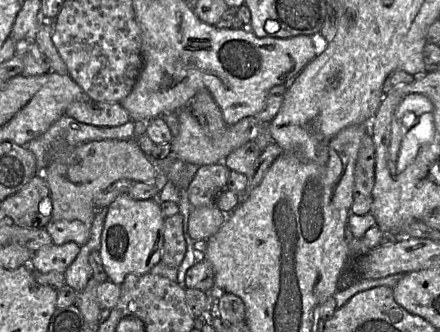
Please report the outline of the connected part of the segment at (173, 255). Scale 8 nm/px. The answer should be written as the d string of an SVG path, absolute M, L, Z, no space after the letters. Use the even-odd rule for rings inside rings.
M180 213L165 218L161 261L176 269L182 263L187 250L183 226L183 217Z

